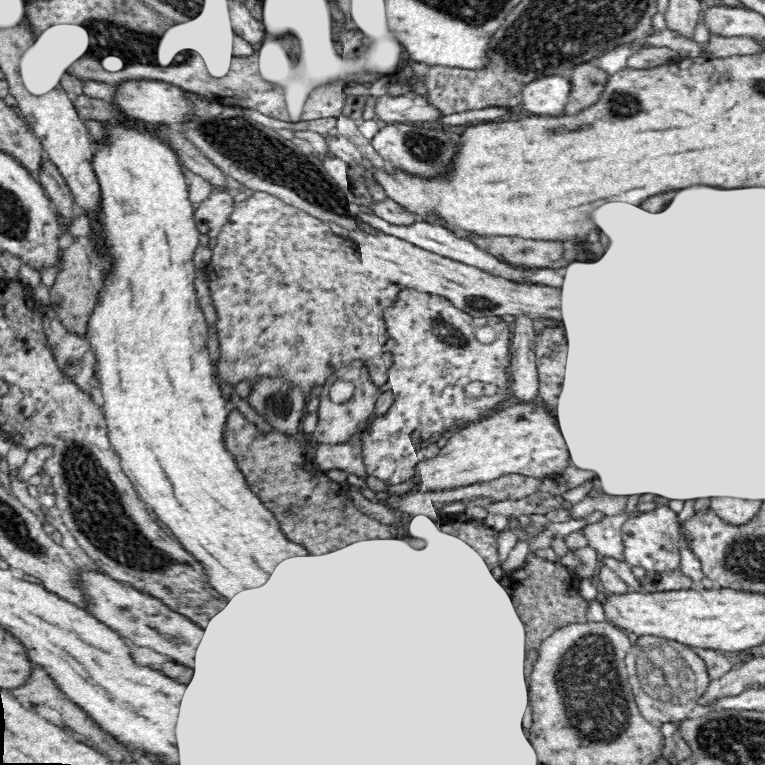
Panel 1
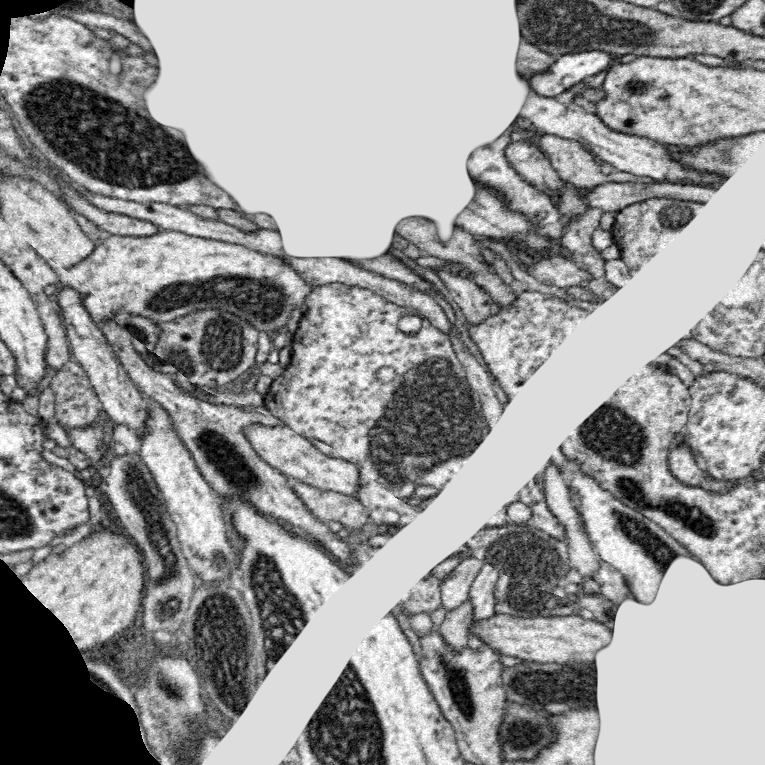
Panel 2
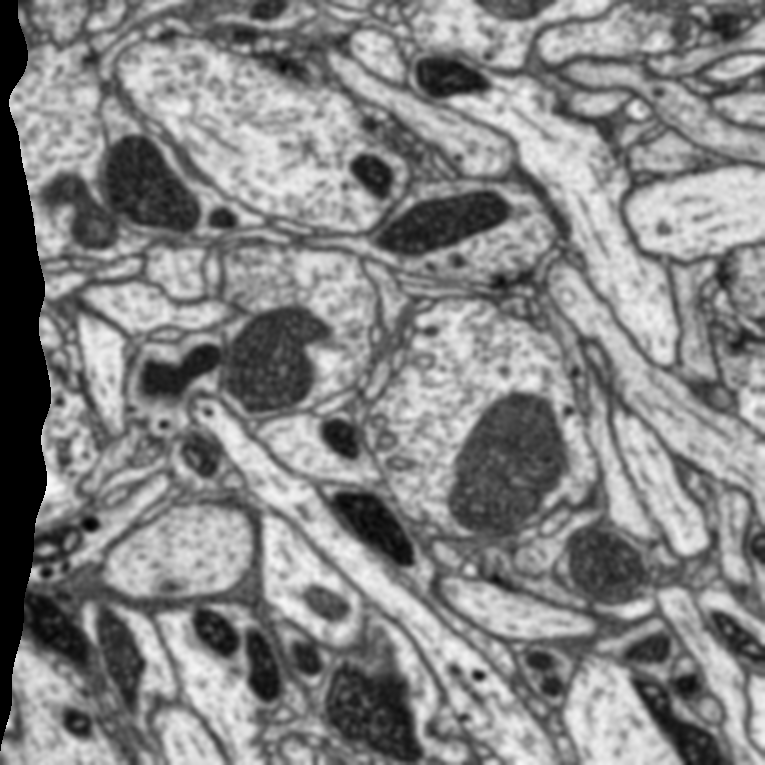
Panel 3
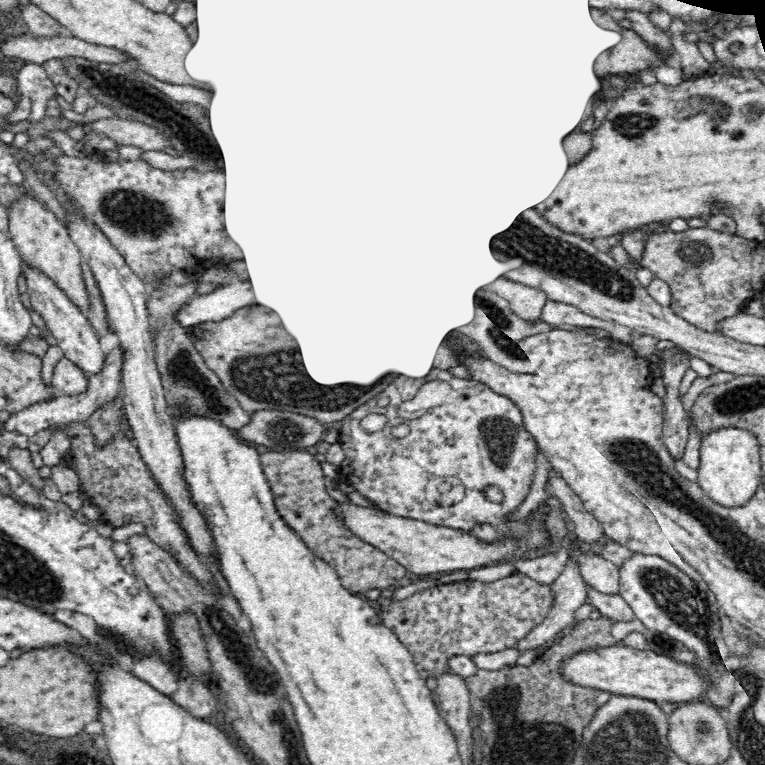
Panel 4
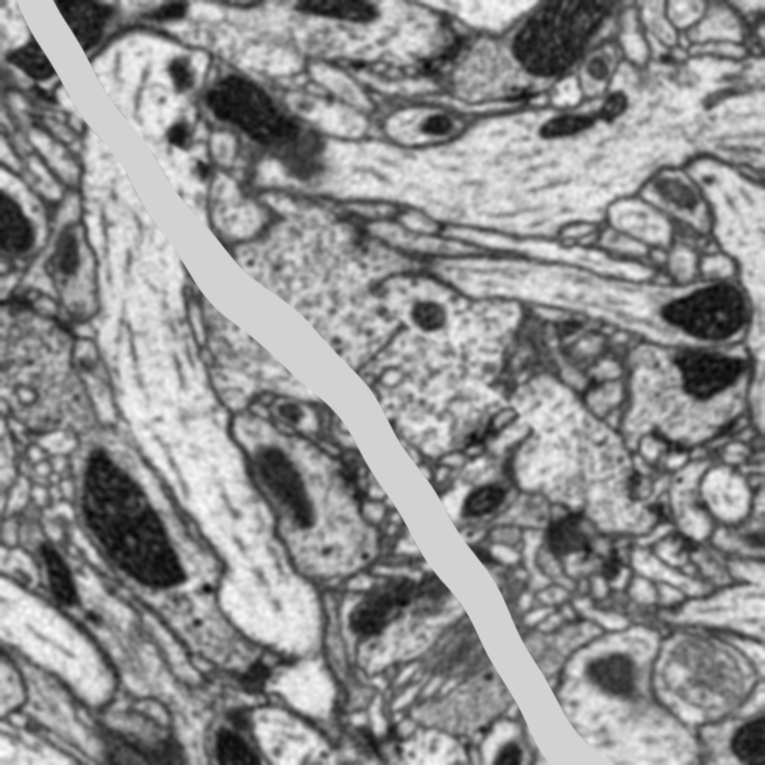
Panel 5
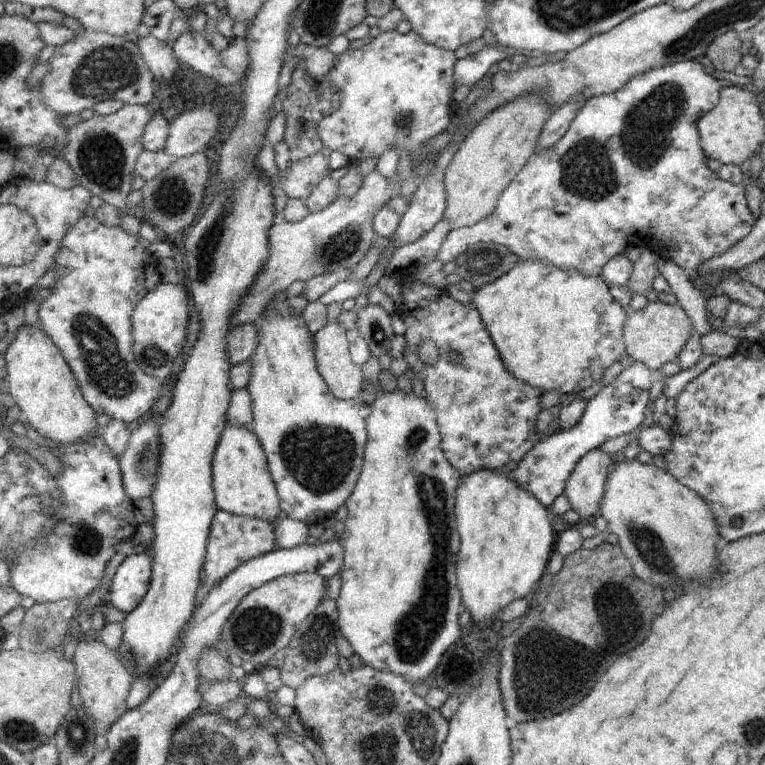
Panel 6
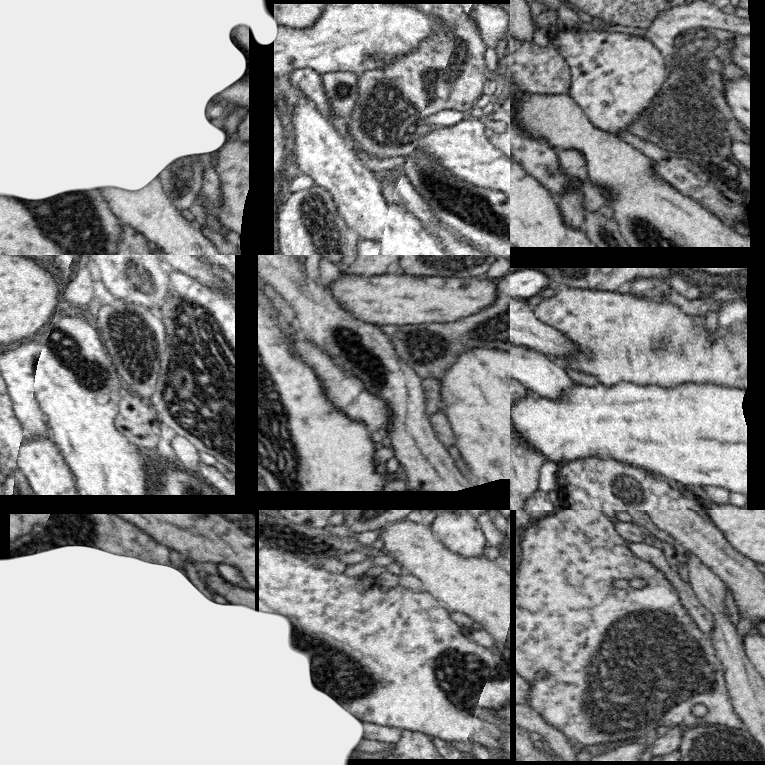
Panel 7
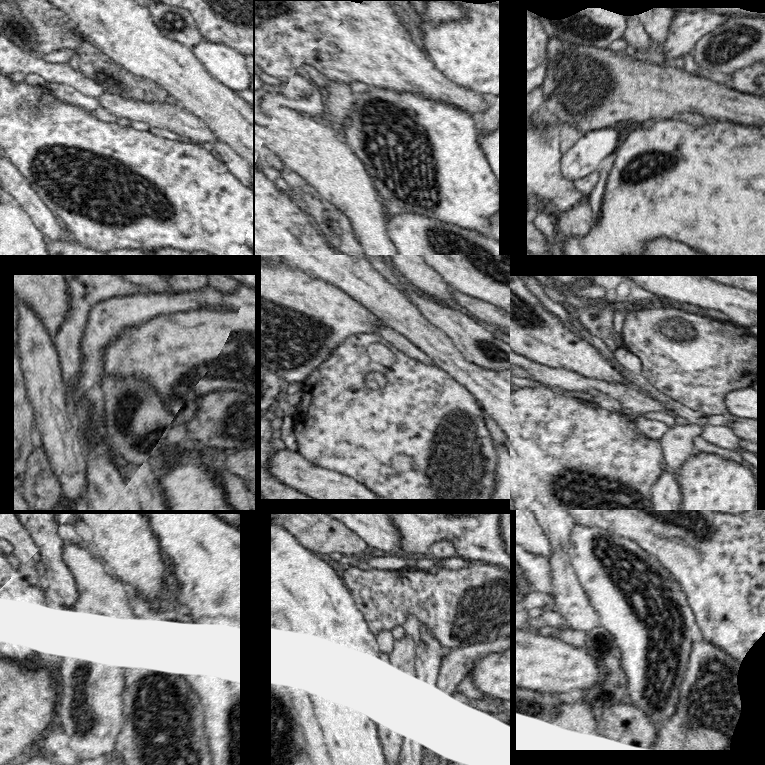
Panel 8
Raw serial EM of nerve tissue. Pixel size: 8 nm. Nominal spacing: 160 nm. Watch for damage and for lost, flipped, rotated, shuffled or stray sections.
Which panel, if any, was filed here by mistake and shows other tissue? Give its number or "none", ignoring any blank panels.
6

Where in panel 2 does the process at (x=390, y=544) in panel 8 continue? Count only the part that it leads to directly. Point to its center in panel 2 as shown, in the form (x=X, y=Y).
(x=287, y=449)

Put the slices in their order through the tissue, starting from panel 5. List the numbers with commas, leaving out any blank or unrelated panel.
5, 1, 4, 8, 2, 7, 3

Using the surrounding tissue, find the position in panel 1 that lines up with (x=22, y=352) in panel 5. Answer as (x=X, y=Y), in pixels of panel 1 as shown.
(x=9, y=353)

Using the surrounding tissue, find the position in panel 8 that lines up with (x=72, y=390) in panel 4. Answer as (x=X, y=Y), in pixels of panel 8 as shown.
(x=21, y=409)

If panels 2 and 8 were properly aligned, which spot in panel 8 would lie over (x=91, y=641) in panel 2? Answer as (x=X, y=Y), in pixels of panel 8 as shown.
(x=12, y=752)

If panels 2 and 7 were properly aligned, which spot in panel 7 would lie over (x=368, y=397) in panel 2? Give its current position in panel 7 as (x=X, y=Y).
(x=596, y=636)

